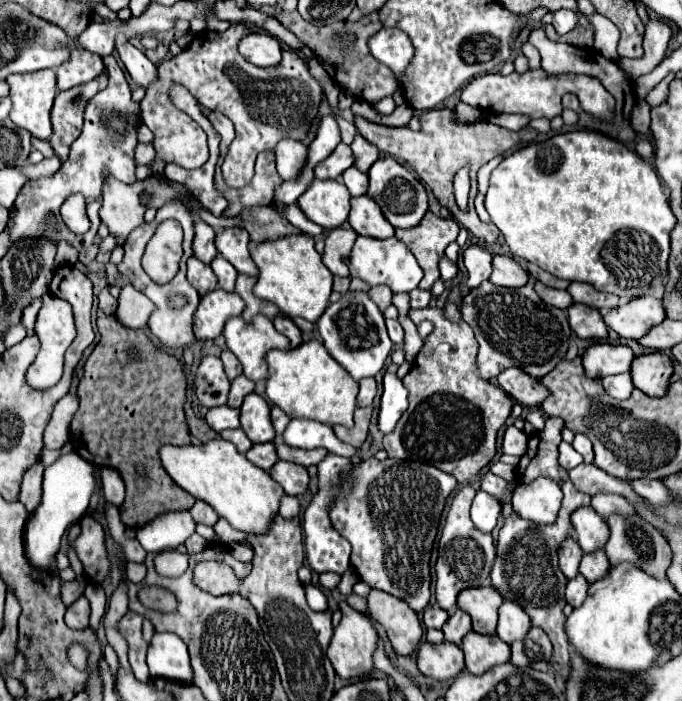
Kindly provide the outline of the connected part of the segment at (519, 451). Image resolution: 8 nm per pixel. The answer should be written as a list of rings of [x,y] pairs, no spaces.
[[[514,425],[506,429],[506,435],[504,435],[504,443],[502,443],[502,451],[508,453],[508,455],[518,455],[522,457],[528,449],[528,435],[520,429],[516,429]]]

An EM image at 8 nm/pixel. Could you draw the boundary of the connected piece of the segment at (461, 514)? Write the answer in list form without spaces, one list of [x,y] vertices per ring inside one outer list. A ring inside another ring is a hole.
[[[466,485],[462,487],[450,505],[450,511],[446,515],[446,525],[440,537],[440,553],[438,553],[438,561],[436,561],[436,601],[442,609],[446,609],[448,613],[452,613],[456,609],[456,595],[466,589],[466,587],[480,587],[488,577],[490,577],[490,569],[494,563],[494,555],[496,555],[496,547],[492,541],[490,533],[482,533],[474,527],[472,519],[470,519],[470,505],[474,499],[476,491],[474,487]]]

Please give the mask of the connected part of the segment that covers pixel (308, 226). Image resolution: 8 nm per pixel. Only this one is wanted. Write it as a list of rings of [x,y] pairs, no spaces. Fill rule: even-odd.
[[[296,203],[284,207],[284,217],[286,217],[294,227],[298,227],[300,231],[304,231],[304,233],[310,235],[310,237],[318,237],[318,235],[322,233],[322,227],[316,225],[316,223],[312,223],[312,221],[302,213],[302,209],[300,209]]]

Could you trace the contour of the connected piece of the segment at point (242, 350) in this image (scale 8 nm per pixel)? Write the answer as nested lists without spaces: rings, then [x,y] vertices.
[[[230,317],[222,335],[226,337],[228,349],[242,363],[244,375],[252,381],[268,377],[266,353],[270,349],[290,349],[290,341],[274,329],[268,317],[256,317],[252,323],[246,323],[242,317]]]

